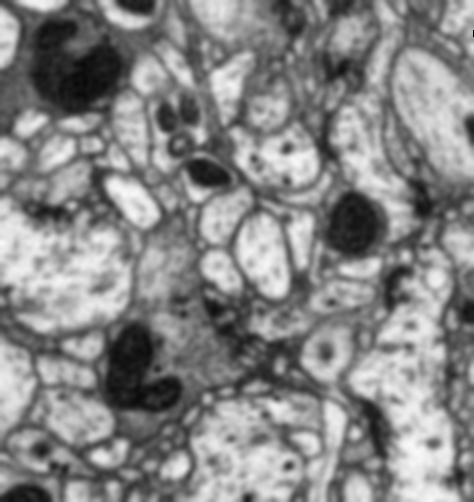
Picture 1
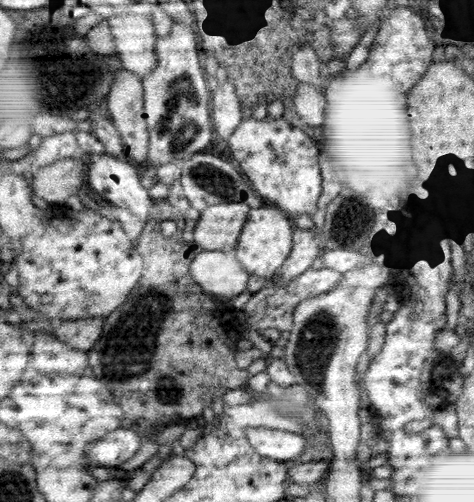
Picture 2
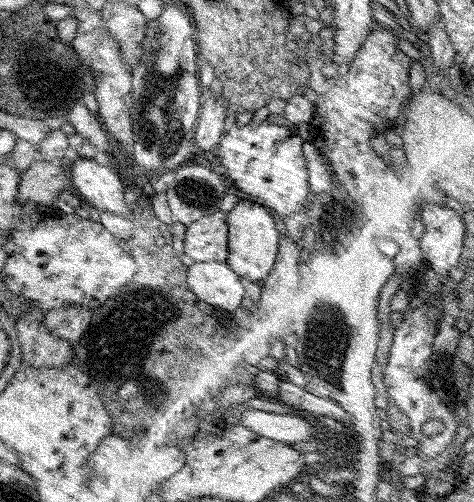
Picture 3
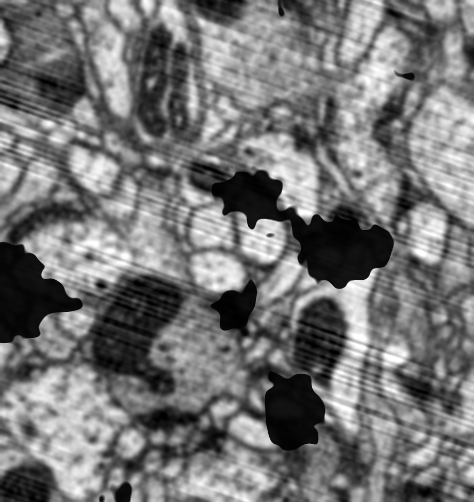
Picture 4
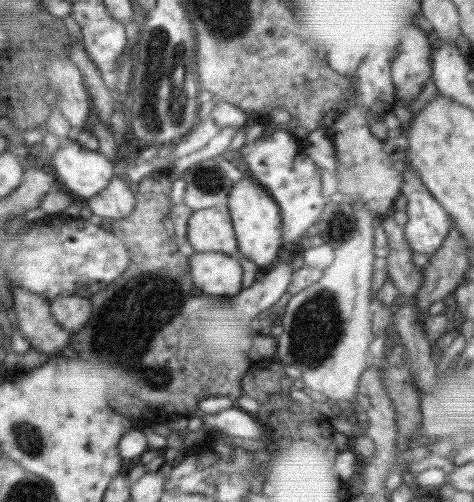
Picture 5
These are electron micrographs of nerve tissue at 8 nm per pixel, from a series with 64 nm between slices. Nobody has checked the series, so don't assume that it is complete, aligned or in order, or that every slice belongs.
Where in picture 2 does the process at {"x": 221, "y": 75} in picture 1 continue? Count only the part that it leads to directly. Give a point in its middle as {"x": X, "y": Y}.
{"x": 227, "y": 113}

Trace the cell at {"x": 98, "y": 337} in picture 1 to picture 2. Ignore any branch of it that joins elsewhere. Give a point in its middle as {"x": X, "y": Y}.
{"x": 82, "y": 334}

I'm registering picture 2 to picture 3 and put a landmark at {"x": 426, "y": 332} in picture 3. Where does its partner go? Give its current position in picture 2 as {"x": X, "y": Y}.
{"x": 420, "y": 335}

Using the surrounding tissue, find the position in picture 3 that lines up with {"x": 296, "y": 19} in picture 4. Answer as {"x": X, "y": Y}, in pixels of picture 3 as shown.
{"x": 288, "y": 21}

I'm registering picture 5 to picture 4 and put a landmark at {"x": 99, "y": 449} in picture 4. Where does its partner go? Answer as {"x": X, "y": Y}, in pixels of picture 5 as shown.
{"x": 97, "y": 459}

